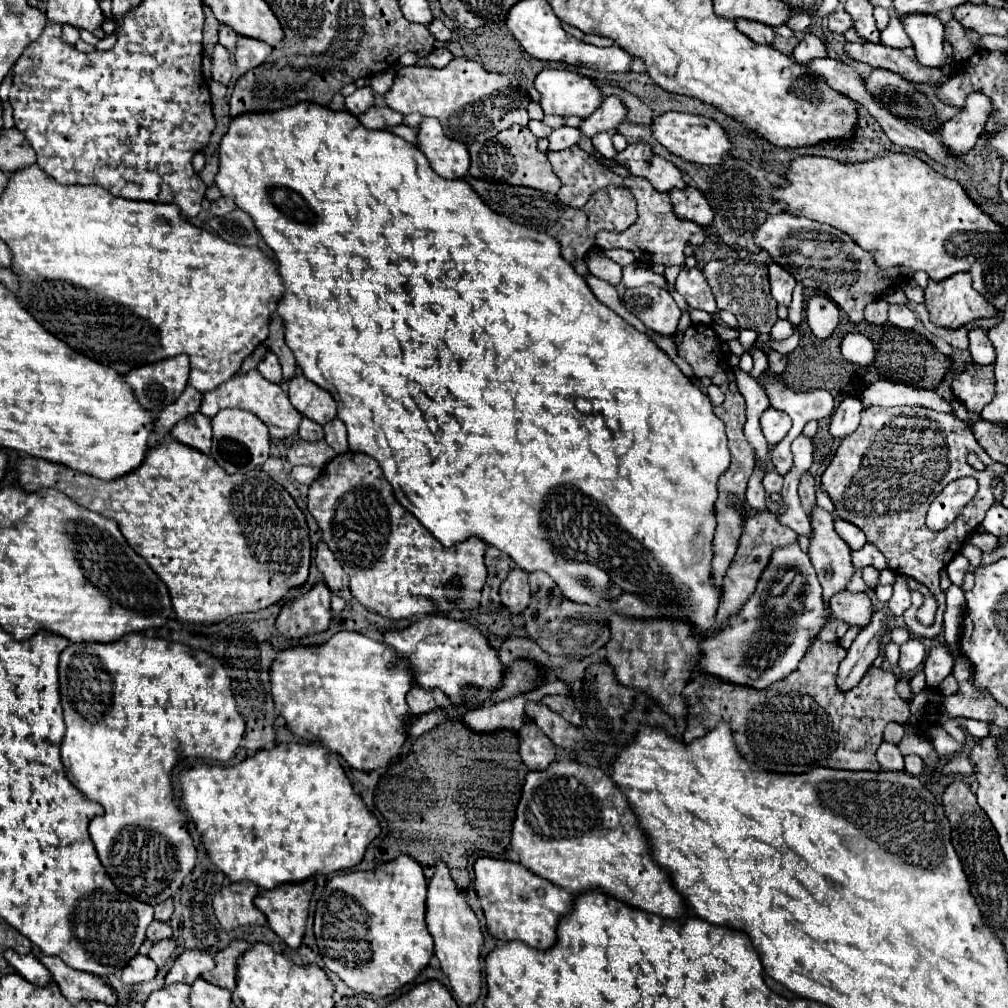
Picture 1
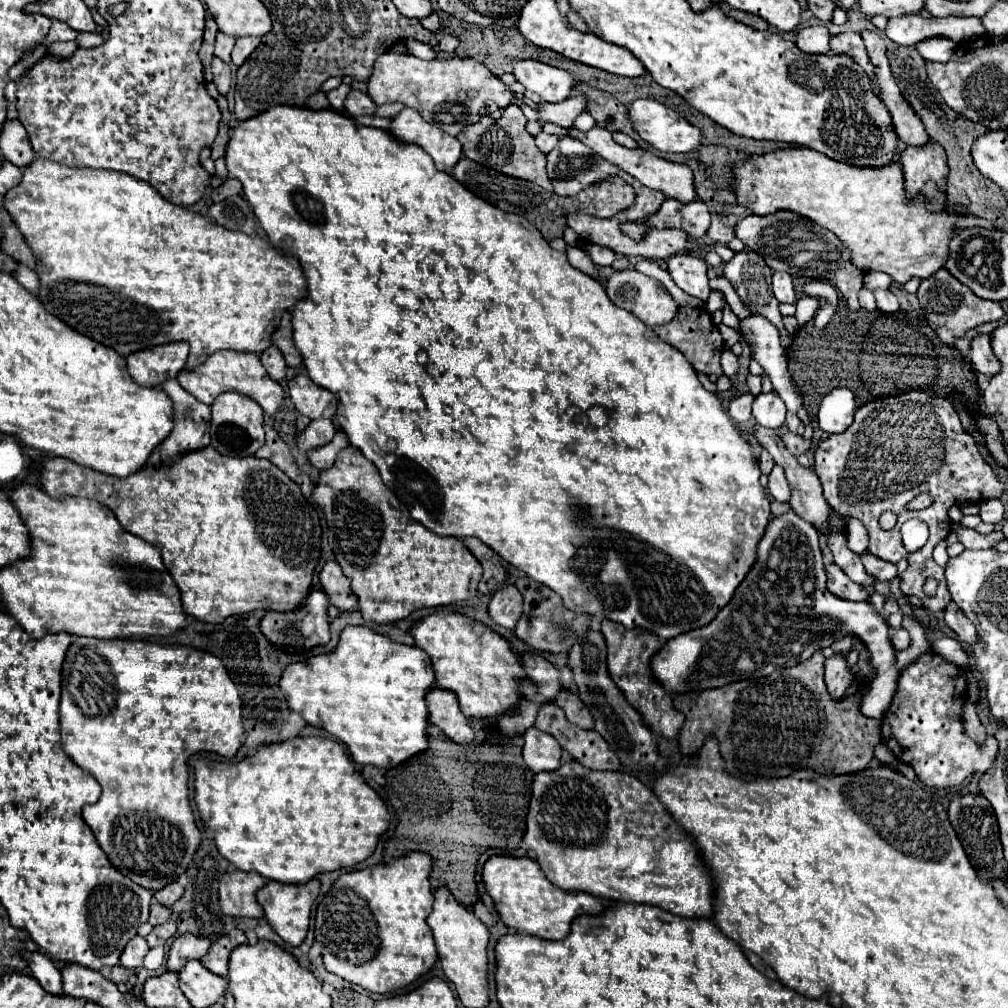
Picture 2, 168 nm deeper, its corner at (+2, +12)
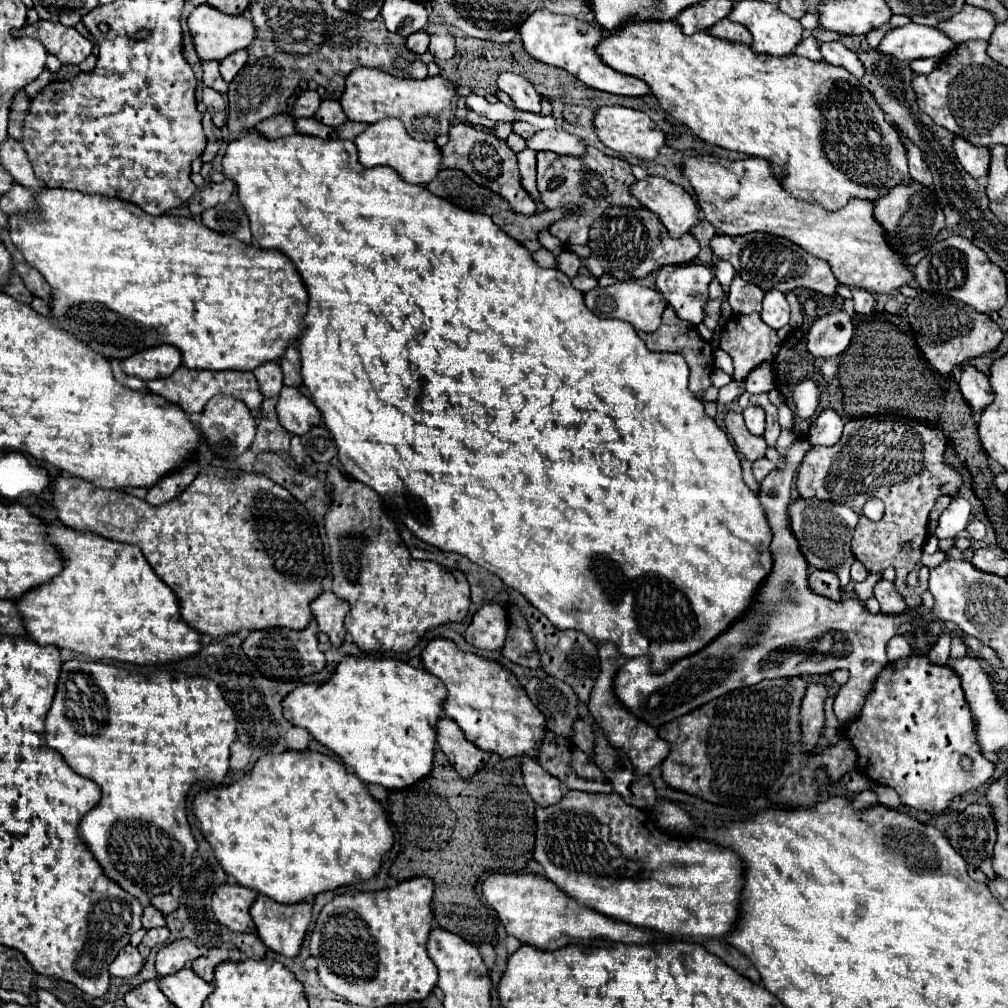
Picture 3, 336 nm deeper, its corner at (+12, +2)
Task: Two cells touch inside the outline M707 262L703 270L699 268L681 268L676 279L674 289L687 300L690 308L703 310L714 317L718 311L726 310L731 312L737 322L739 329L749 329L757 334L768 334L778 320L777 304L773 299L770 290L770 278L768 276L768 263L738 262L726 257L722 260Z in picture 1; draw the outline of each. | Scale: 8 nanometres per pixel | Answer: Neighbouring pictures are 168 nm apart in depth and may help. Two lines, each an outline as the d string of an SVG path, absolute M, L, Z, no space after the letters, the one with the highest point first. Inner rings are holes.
M719 257L717 260L710 260L702 270L715 297L718 311L731 312L739 322L739 329L746 328L757 334L768 334L778 320L778 302L771 295L768 263L765 260L763 264L757 264L743 260L736 262L729 257L726 257L726 260L722 259Z
M681 268L674 289L687 300L690 308L703 310L703 312L711 314L712 317L718 313L715 297L713 297L709 283L699 268Z

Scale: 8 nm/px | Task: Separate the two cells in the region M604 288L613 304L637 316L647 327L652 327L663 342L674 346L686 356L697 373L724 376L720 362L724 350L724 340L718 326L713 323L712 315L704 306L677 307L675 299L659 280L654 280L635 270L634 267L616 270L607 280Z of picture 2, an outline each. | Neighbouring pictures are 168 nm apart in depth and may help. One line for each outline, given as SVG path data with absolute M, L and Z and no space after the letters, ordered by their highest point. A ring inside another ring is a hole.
M634 267L616 270L607 280L604 288L613 304L637 316L647 327L669 324L669 322L675 318L677 311L679 311L675 299L673 299L669 290L667 290L659 280L654 280L638 270L635 270Z
M704 306L679 307L675 318L669 324L652 327L652 330L663 342L667 342L667 344L682 352L697 373L702 372L706 375L716 374L717 376L724 376L720 362L721 354L724 350L724 340L718 326L715 326L713 323L712 315Z

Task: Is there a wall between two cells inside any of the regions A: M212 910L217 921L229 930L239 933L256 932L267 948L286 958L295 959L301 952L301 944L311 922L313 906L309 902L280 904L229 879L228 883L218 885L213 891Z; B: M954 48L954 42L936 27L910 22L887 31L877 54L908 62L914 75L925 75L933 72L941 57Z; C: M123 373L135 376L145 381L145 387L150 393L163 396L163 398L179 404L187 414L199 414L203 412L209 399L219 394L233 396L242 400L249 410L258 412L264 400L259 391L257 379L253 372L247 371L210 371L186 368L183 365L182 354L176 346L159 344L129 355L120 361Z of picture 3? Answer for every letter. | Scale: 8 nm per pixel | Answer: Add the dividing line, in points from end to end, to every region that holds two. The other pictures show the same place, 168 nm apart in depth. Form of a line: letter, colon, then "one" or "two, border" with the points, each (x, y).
A: two, border (258, 895), (249, 909), (256, 931)
B: two, border (938, 60), (925, 57), (912, 59), (909, 62)
C: two, border (182, 365), (179, 365), (165, 377), (156, 377), (145, 381)

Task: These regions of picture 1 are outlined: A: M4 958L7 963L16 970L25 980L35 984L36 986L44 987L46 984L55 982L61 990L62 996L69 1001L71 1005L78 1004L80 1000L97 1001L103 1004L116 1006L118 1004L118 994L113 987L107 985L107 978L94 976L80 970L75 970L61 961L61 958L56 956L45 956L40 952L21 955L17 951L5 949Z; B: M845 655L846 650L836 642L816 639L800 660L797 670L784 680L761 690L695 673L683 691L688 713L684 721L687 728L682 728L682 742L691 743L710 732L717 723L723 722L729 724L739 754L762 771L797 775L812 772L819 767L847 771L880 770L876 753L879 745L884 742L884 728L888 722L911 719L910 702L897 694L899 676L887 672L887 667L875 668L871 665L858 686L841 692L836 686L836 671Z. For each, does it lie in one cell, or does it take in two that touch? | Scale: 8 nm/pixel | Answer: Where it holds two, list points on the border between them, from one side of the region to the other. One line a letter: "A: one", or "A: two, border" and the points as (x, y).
A: two, border (37, 954), (38, 959), (52, 975), (54, 981)
B: one

